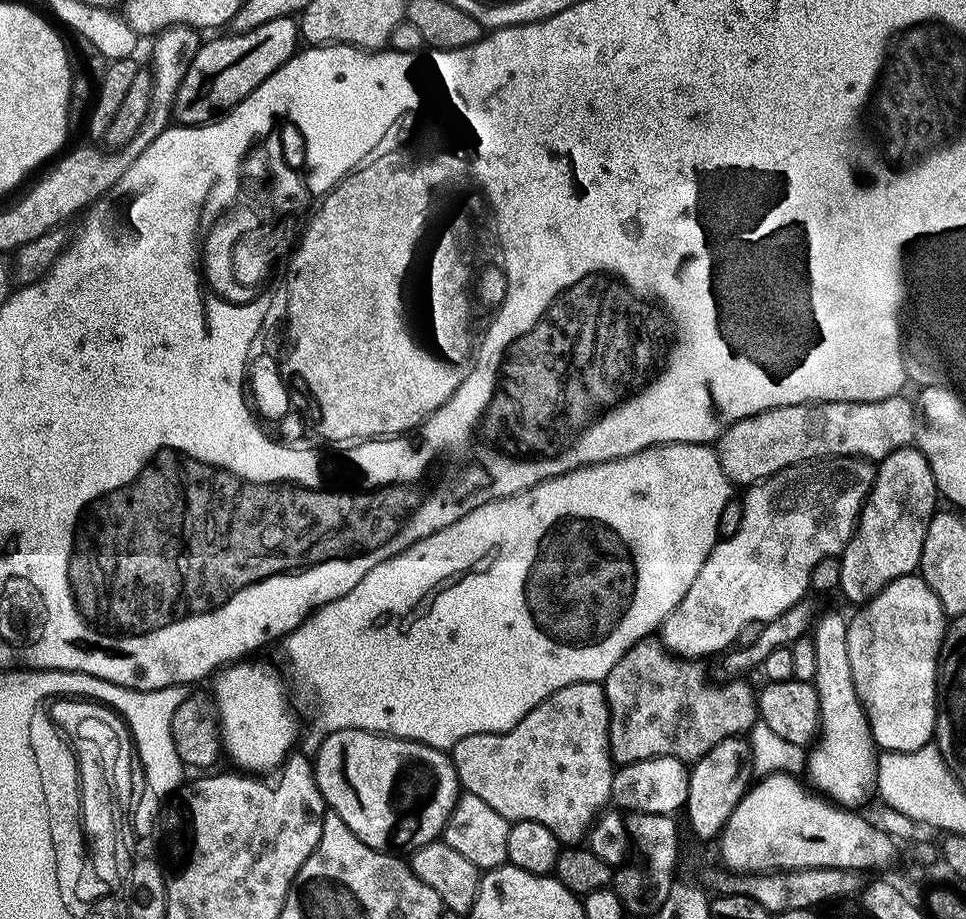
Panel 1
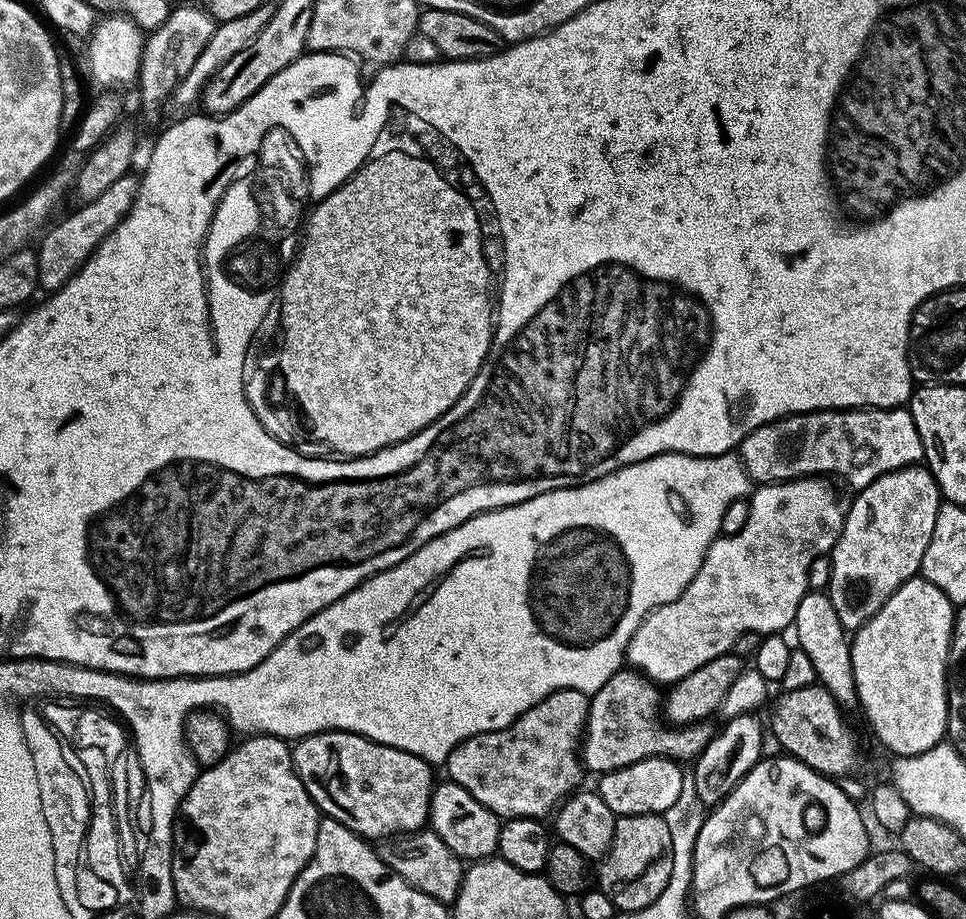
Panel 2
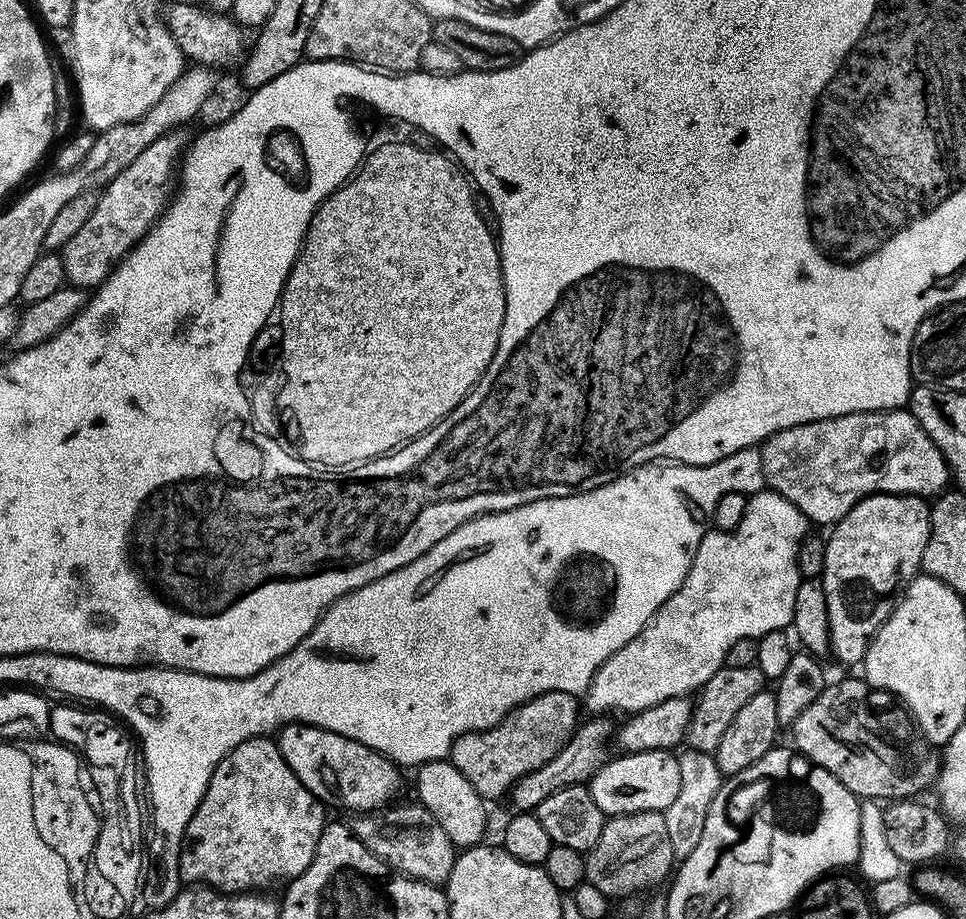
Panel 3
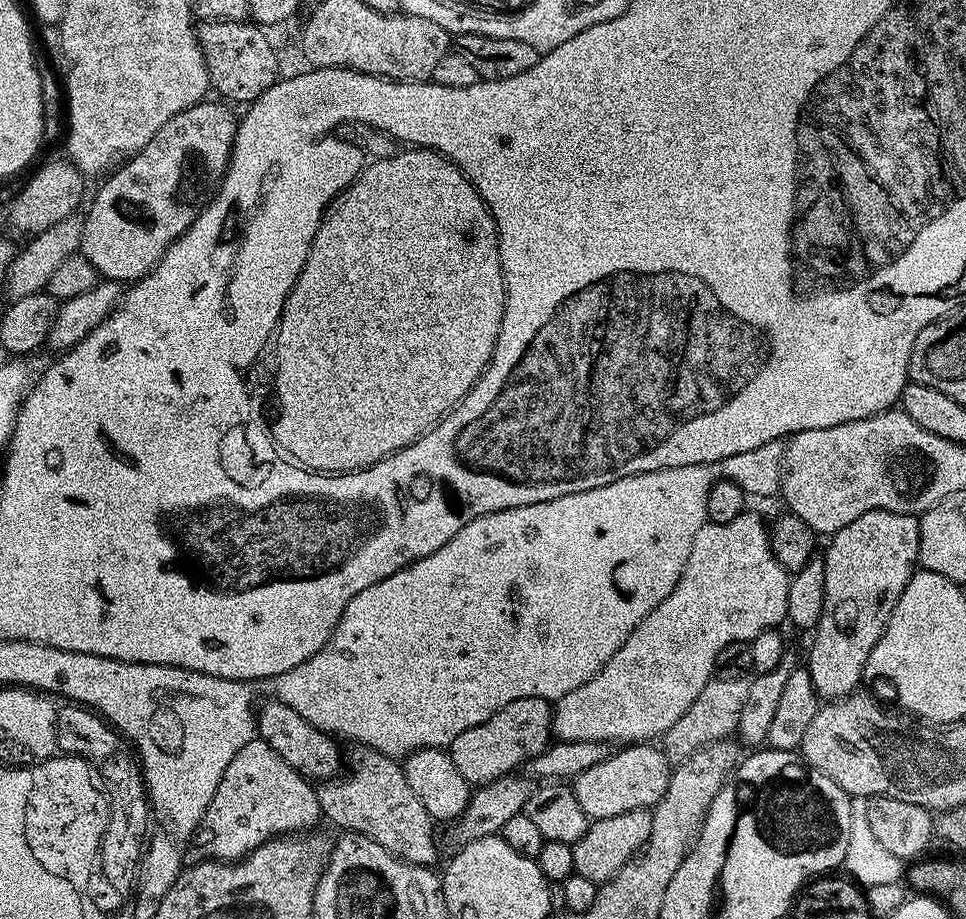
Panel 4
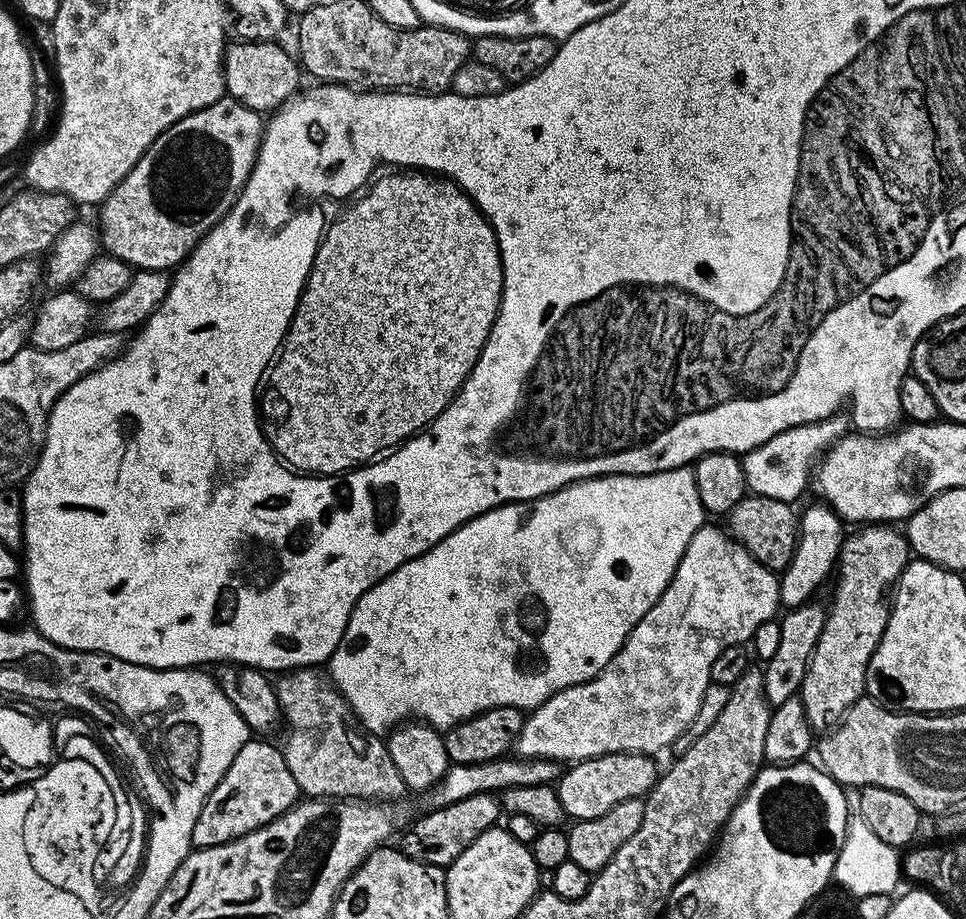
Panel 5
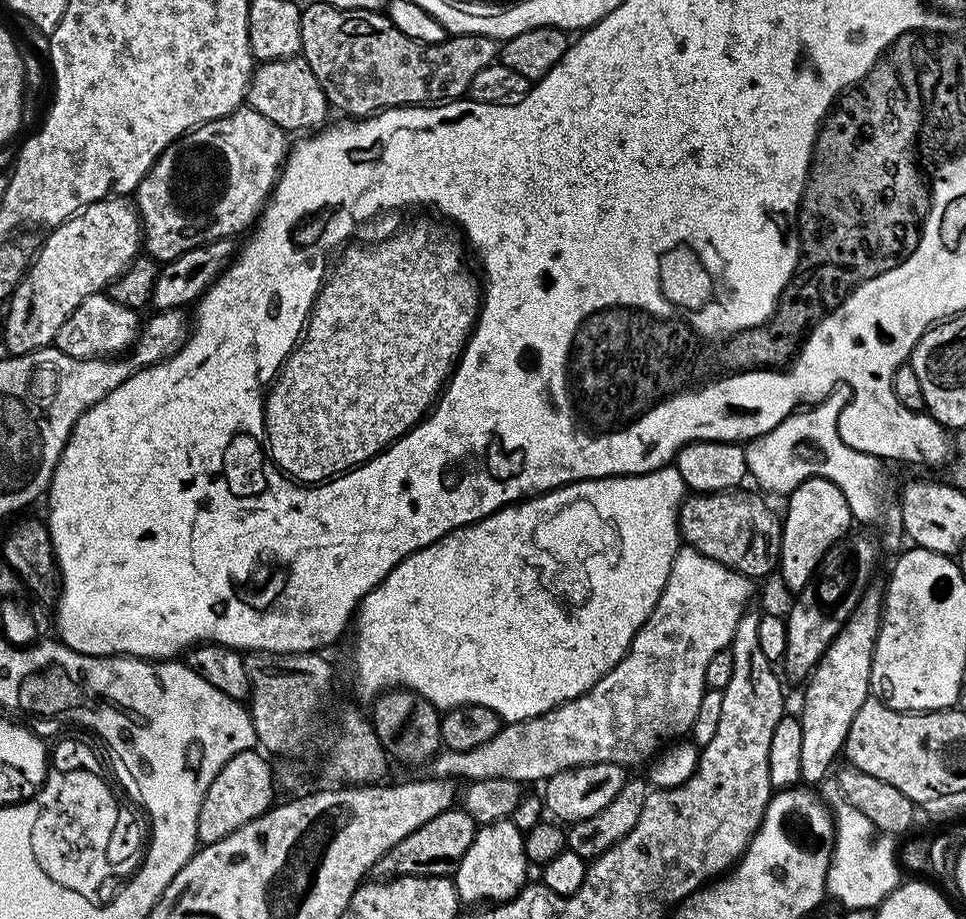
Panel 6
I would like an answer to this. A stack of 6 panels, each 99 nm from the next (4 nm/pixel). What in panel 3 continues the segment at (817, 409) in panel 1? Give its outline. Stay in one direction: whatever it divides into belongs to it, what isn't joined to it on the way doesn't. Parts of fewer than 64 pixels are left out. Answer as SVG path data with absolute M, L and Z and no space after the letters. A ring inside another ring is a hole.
M907 410L855 412L790 426L769 436L759 445L759 450L765 485L794 502L800 512L815 525L831 526L838 523L859 500L875 492L897 492L900 496L932 498L943 493L950 484L948 464L943 454Z

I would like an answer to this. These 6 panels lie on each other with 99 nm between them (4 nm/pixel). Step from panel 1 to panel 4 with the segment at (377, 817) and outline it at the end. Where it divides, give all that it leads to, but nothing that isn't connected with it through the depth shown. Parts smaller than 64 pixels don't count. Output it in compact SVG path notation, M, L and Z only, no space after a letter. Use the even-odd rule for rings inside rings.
M268 698L261 708L259 705L255 718L256 736L264 740L266 746L278 750L278 754L282 754L282 758L286 758L286 762L290 762L290 766L294 766L294 770L307 776L309 781L330 780L341 771L342 756L340 760L340 748L335 744L337 741L329 733L306 722L306 718L302 718L302 714L298 714L298 710L286 706L281 700Z

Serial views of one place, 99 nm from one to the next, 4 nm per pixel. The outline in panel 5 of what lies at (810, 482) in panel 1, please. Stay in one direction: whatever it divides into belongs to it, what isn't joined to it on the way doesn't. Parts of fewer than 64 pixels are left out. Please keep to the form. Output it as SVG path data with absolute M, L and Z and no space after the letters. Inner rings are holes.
M702 526L694 534L694 538L690 538L690 546L686 546L686 554L682 554L682 558L678 562L678 570L674 570L674 578L670 578L670 586L666 586L662 598L658 598L658 602L654 602L654 606L650 606L650 610L646 610L642 622L638 622L638 626L634 626L634 630L630 630L626 642L618 650L618 654L614 654L614 658L610 658L610 662L604 667L604 671L599 672L593 680L588 680L585 684L570 686L566 690L554 694L549 700L542 702L538 707L531 709L527 713L522 730L514 741L515 751L520 751L517 753L521 757L530 760L579 762L582 760L593 760L611 752L657 754L656 752L662 751L663 748L664 750L667 749L683 732L687 731L698 714L708 684L712 683L714 658L718 658L718 654L722 654L722 650L726 650L726 646L734 646L735 644L747 645L751 641L754 630L758 630L758 626L762 626L762 622L773 619L782 608L780 602L780 581L777 573L772 572L762 562L756 561L751 553L743 545L739 544L737 540L732 539L731 535L723 527L720 527L721 529L708 527Z

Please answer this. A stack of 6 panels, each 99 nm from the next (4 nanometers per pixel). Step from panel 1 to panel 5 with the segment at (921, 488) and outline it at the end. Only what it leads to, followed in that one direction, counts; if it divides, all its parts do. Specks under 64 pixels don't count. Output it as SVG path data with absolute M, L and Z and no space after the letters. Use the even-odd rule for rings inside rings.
M869 524L853 531L856 533L853 536L851 533L840 548L838 575L835 577L836 597L832 605L827 605L828 617L798 693L814 730L835 728L850 706L865 695L866 670L886 630L890 593L910 559L907 535L896 528L899 527Z

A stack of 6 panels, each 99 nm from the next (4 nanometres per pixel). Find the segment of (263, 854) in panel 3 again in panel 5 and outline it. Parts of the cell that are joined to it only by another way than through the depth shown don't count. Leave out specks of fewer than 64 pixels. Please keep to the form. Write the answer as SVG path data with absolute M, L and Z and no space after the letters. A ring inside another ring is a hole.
M245 739L242 750L234 754L234 762L226 766L226 774L222 774L218 786L210 790L198 814L198 822L194 822L193 849L218 846L242 838L274 822L301 799L300 787L298 782L294 782L294 774L290 774L290 766L286 766L283 751L268 740L271 739Z

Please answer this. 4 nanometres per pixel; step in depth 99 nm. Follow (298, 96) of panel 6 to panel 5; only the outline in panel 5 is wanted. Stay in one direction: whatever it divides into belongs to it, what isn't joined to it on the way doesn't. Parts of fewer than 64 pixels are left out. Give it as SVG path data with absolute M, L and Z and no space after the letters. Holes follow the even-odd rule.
M246 40L235 43L229 43L224 53L224 86L227 95L255 112L268 114L299 91L301 65L297 57L293 53L291 56L280 42Z

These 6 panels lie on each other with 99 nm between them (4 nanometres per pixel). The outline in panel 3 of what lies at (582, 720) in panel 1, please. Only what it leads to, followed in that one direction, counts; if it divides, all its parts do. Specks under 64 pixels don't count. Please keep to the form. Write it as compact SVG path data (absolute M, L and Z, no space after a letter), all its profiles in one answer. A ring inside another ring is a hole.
M547 692L527 700L513 712L506 713L492 728L459 736L452 744L452 764L462 770L466 782L470 782L485 801L507 797L520 779L546 766L558 750L567 746L578 727L576 704L578 708L577 697L571 692Z

